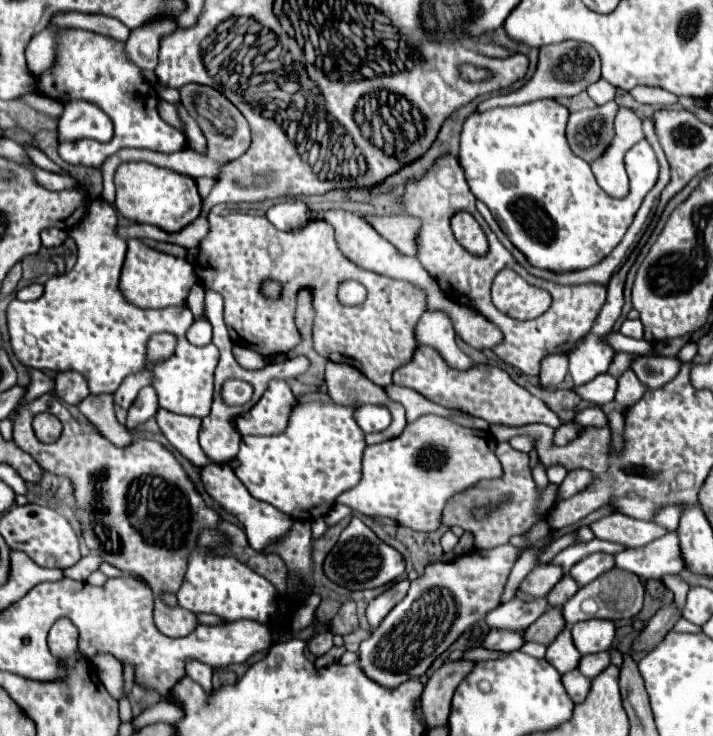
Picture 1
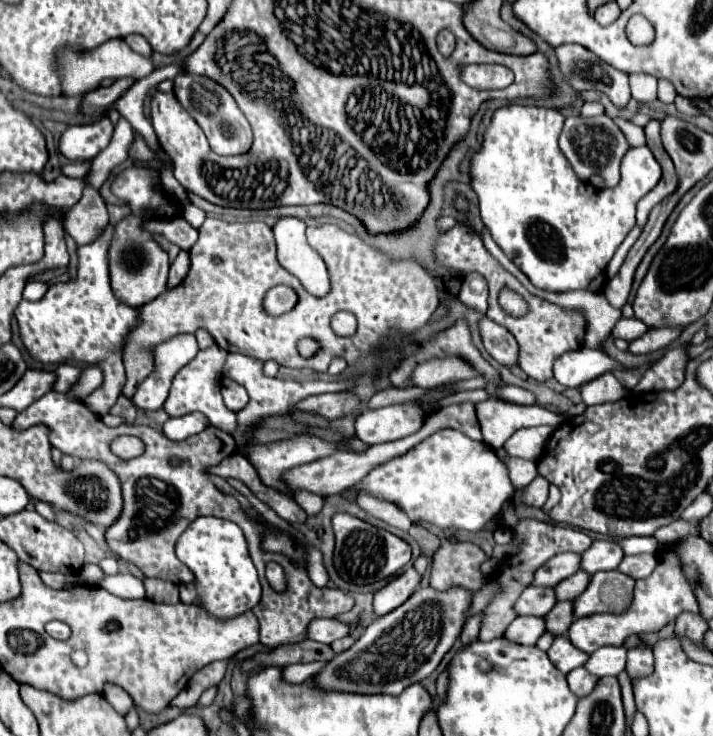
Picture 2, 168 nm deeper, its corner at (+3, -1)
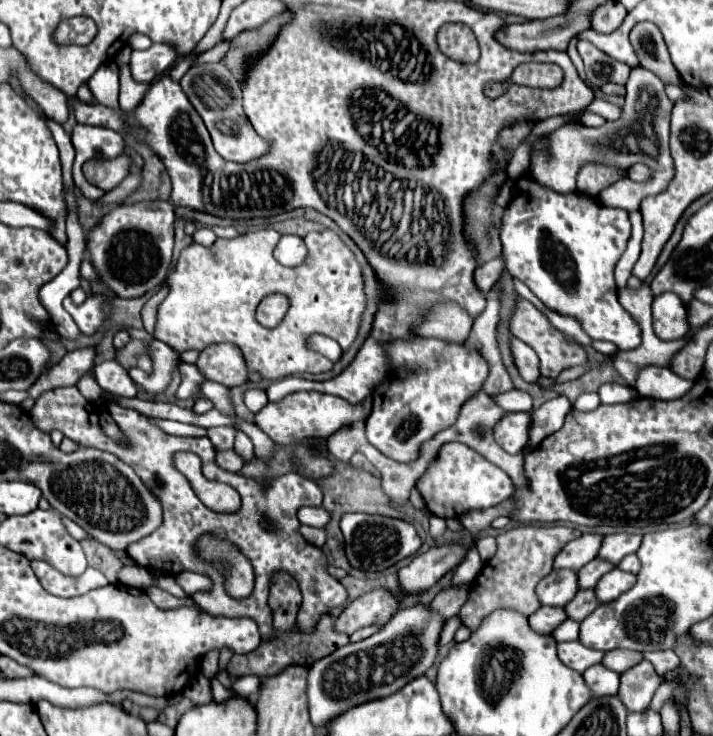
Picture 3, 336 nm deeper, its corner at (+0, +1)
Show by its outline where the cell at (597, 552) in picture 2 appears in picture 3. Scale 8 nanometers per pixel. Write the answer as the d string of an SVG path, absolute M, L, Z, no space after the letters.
M628 533L606 535L602 541L602 547L598 551L598 557L604 561L612 561L612 565L618 565L622 561L622 557L638 551L640 541L642 541L640 535L628 535Z

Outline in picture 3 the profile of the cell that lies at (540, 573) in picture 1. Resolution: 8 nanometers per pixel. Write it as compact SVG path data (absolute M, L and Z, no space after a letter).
M582 535L574 541L570 541L562 553L554 559L554 569L560 571L560 569L572 569L572 571L578 571L582 565L586 565L588 561L592 561L600 549L600 543L602 543L602 535Z

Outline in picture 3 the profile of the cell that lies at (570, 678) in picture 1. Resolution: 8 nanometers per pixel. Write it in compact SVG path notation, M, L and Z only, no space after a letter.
M592 665L590 669L586 669L582 673L582 677L584 677L584 681L590 687L594 697L606 697L606 695L618 693L618 685L620 685L618 677L620 675L614 673L614 671L608 671L602 665Z

